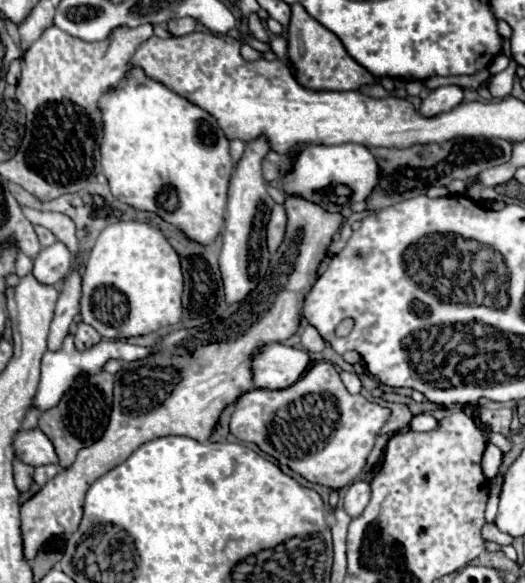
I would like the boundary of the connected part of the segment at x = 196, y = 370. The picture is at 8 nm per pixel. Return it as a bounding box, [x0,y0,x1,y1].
[20,194,344,562]

